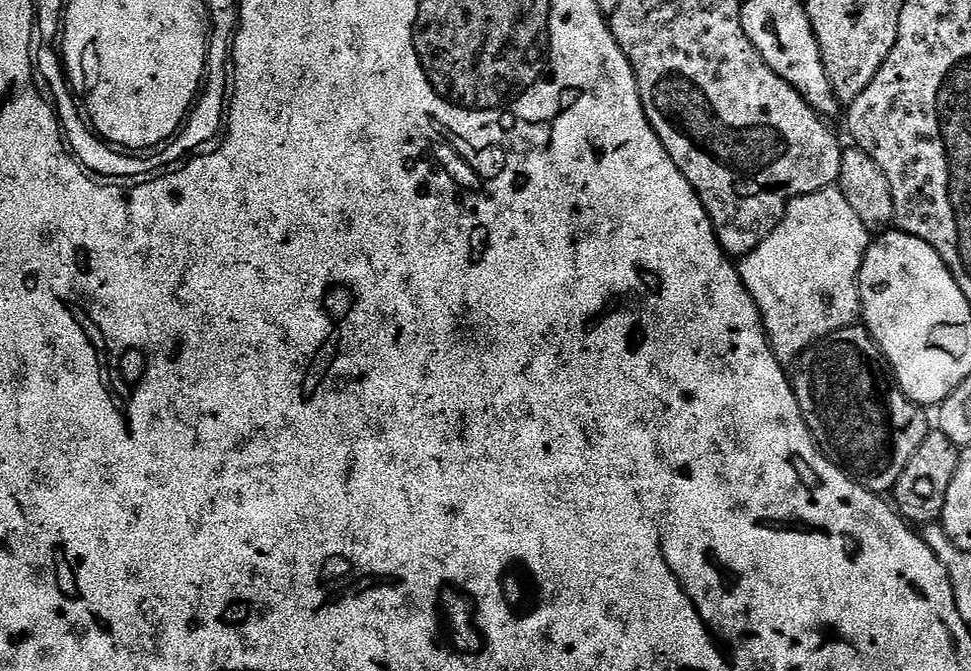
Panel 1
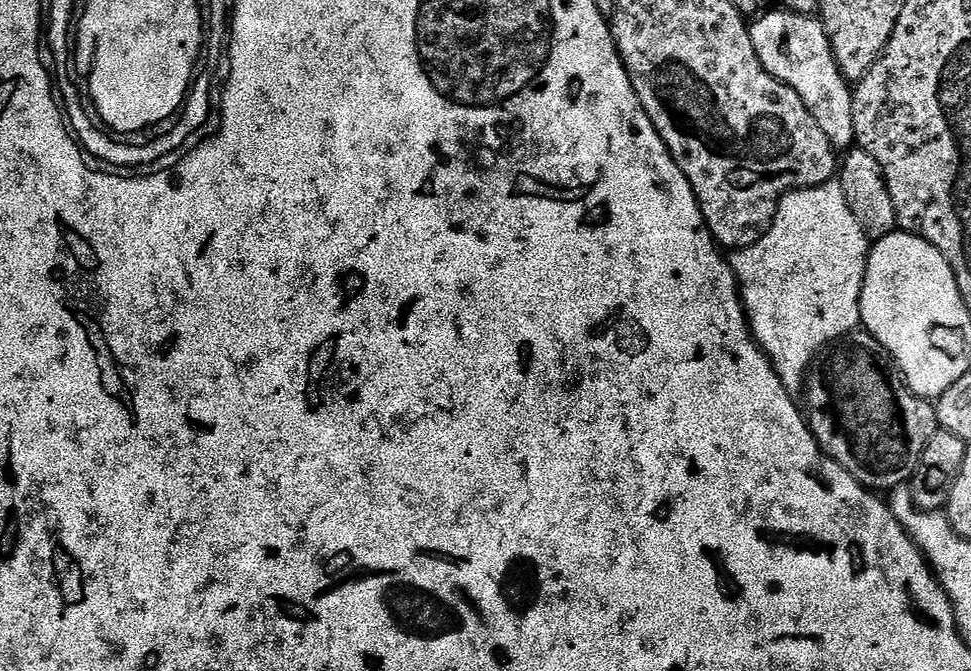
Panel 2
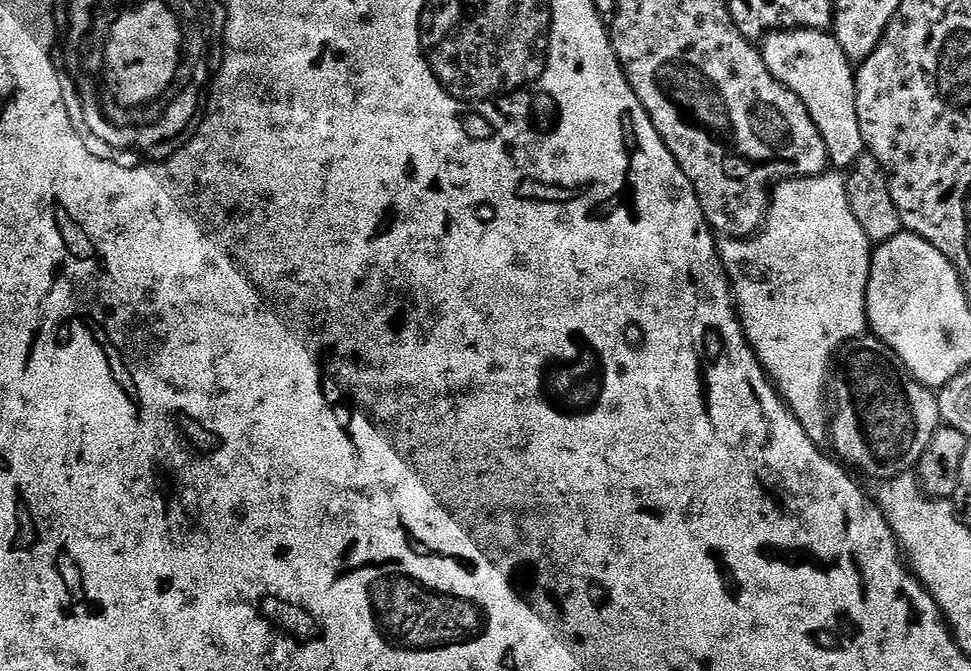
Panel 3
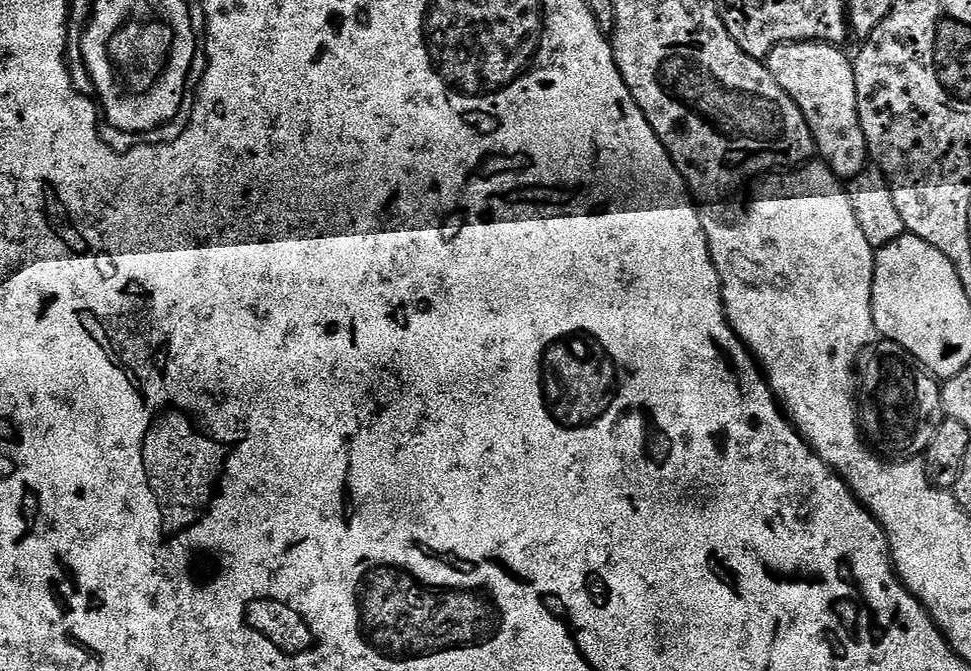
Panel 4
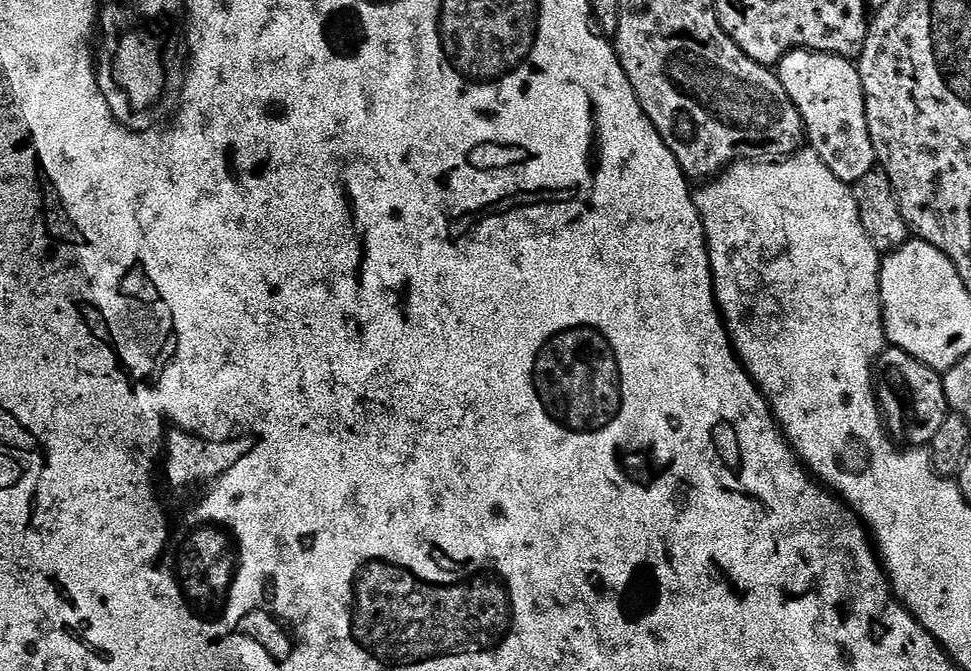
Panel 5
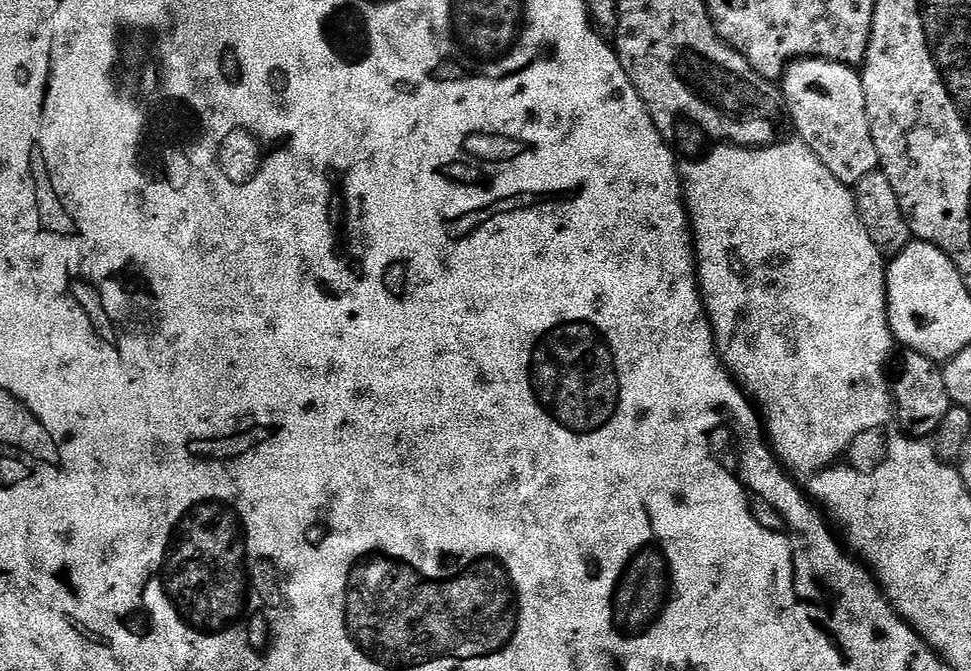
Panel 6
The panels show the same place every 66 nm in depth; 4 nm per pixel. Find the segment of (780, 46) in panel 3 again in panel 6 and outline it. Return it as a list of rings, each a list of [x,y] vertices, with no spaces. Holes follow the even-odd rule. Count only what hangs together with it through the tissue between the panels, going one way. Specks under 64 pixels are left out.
[[[796,60],[789,64],[782,77],[782,91],[787,119],[796,127],[795,135],[803,140],[814,154],[838,178],[838,182],[854,186],[866,178],[866,174],[880,168],[878,149],[874,147],[874,138],[870,134],[870,118],[866,114],[866,94],[862,90],[860,72],[855,67],[839,64],[833,60]]]

